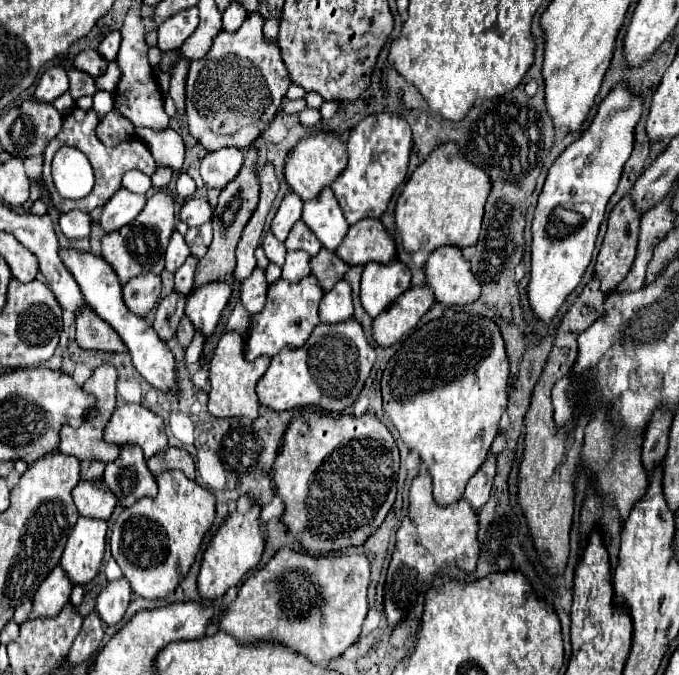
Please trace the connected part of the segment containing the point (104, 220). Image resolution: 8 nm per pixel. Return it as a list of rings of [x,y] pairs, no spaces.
[[[120,189],[118,193],[114,193],[114,197],[108,199],[108,205],[104,205],[102,209],[102,217],[100,217],[102,231],[112,233],[132,223],[134,217],[144,209],[144,205],[146,205],[144,195],[136,195],[126,189]]]

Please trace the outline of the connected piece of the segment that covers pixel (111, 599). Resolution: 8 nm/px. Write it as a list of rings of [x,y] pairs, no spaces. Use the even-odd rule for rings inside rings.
[[[122,577],[120,581],[108,583],[106,589],[98,595],[96,611],[98,611],[100,619],[104,621],[104,625],[116,627],[120,623],[120,619],[124,617],[130,601],[132,601],[132,591],[130,591],[128,581]]]

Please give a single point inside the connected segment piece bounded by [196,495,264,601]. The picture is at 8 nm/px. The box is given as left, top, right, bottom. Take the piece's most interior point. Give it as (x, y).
(237, 547)

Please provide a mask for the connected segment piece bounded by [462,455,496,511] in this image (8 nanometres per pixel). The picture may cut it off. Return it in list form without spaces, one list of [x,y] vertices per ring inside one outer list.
[[[490,455],[484,461],[484,465],[478,469],[478,473],[468,481],[468,485],[464,489],[464,495],[462,495],[462,499],[470,501],[472,509],[478,511],[488,501],[494,475],[496,475],[496,465],[494,465],[494,457]]]

